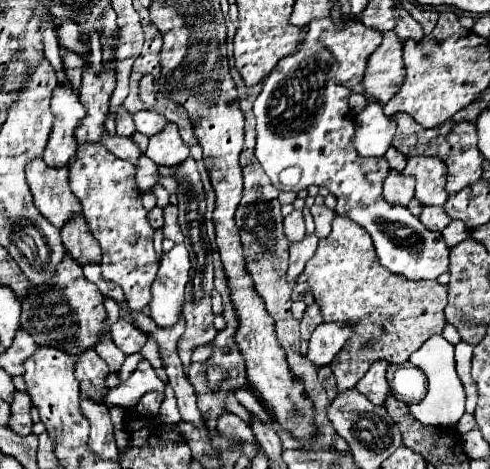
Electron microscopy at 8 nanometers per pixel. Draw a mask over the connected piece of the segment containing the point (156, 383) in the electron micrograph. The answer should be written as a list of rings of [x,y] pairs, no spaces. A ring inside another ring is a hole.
[[[142,359],[136,367],[136,371],[122,383],[113,389],[110,389],[104,403],[107,406],[119,405],[124,408],[135,406],[144,393],[148,391],[156,391],[160,395],[164,395],[166,385],[158,379],[156,371],[152,369],[152,365]]]

